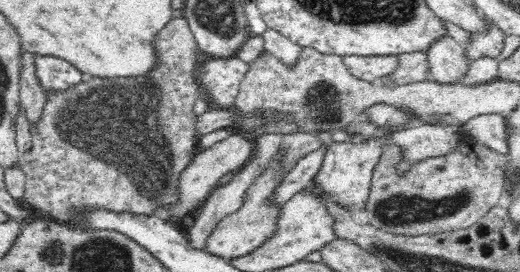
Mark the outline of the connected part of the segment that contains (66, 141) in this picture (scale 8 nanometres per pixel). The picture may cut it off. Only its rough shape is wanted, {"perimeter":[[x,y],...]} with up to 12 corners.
{"perimeter":[[184,17],[137,78],[47,89],[23,201],[162,214],[195,157]]}

